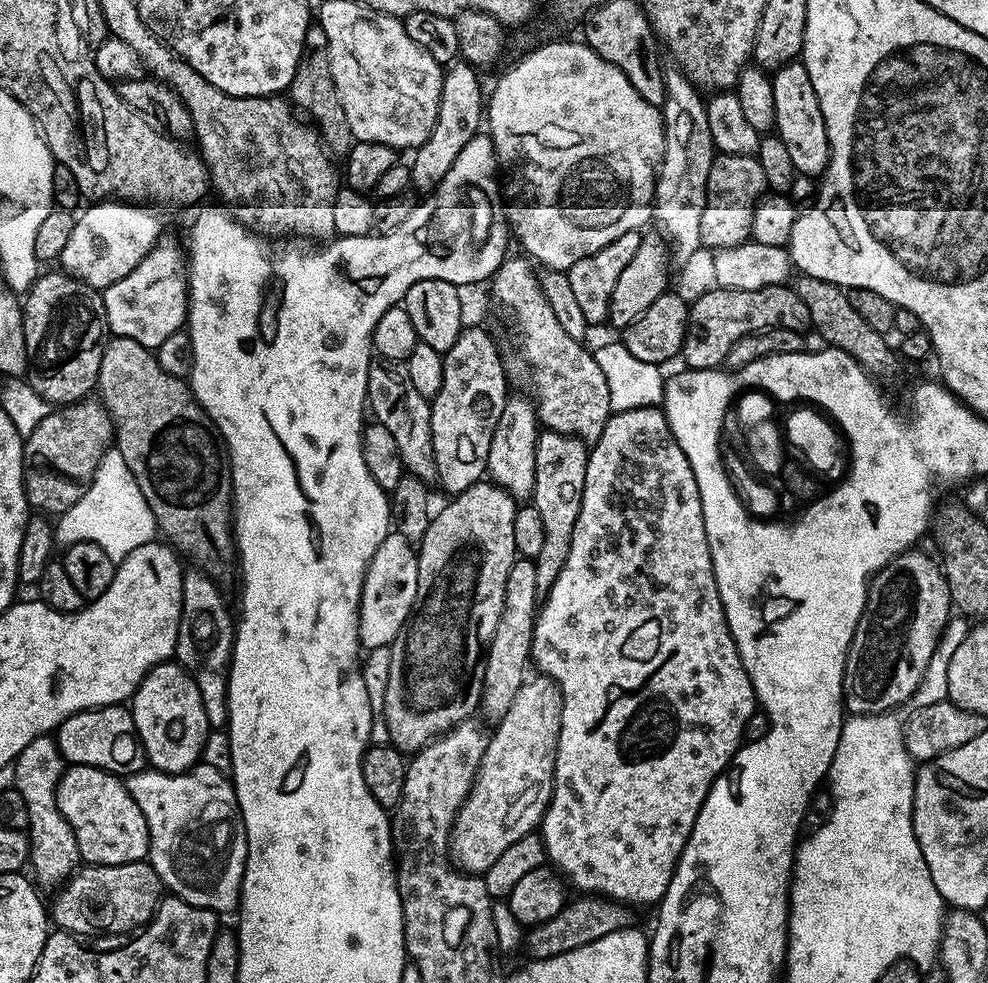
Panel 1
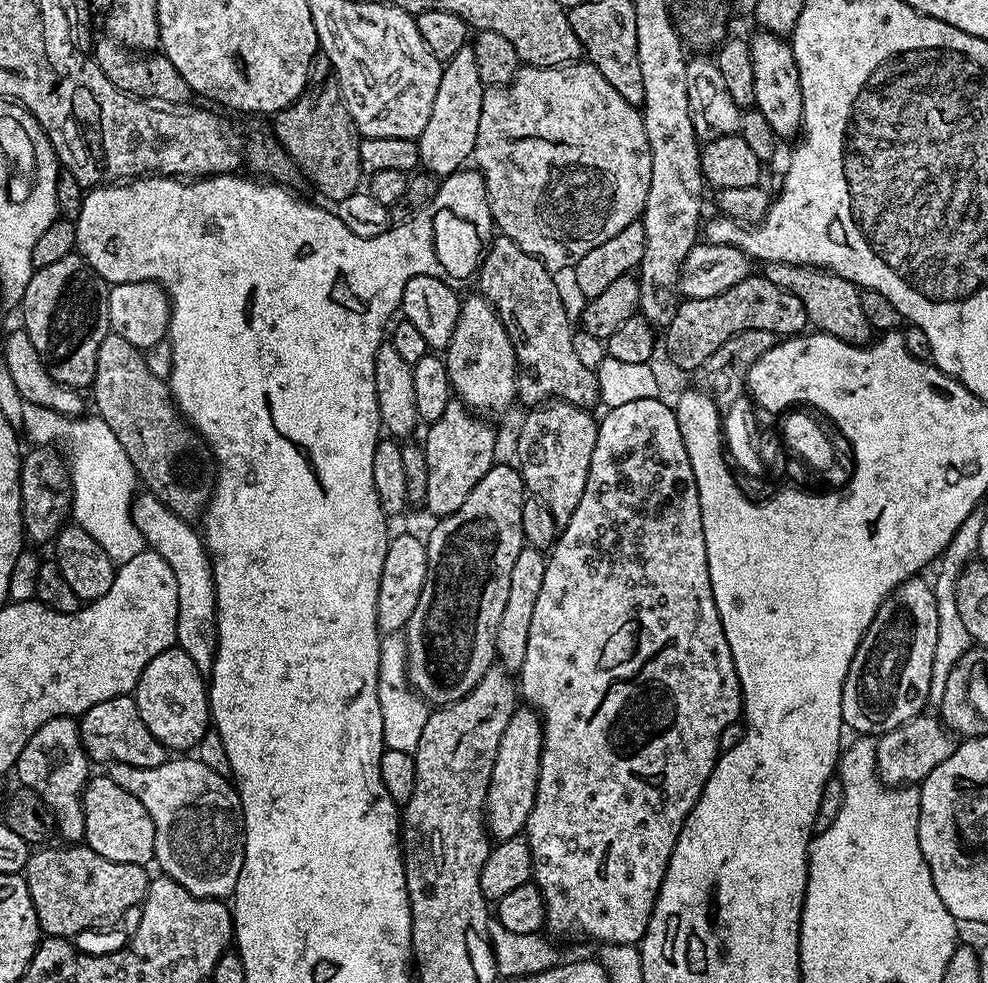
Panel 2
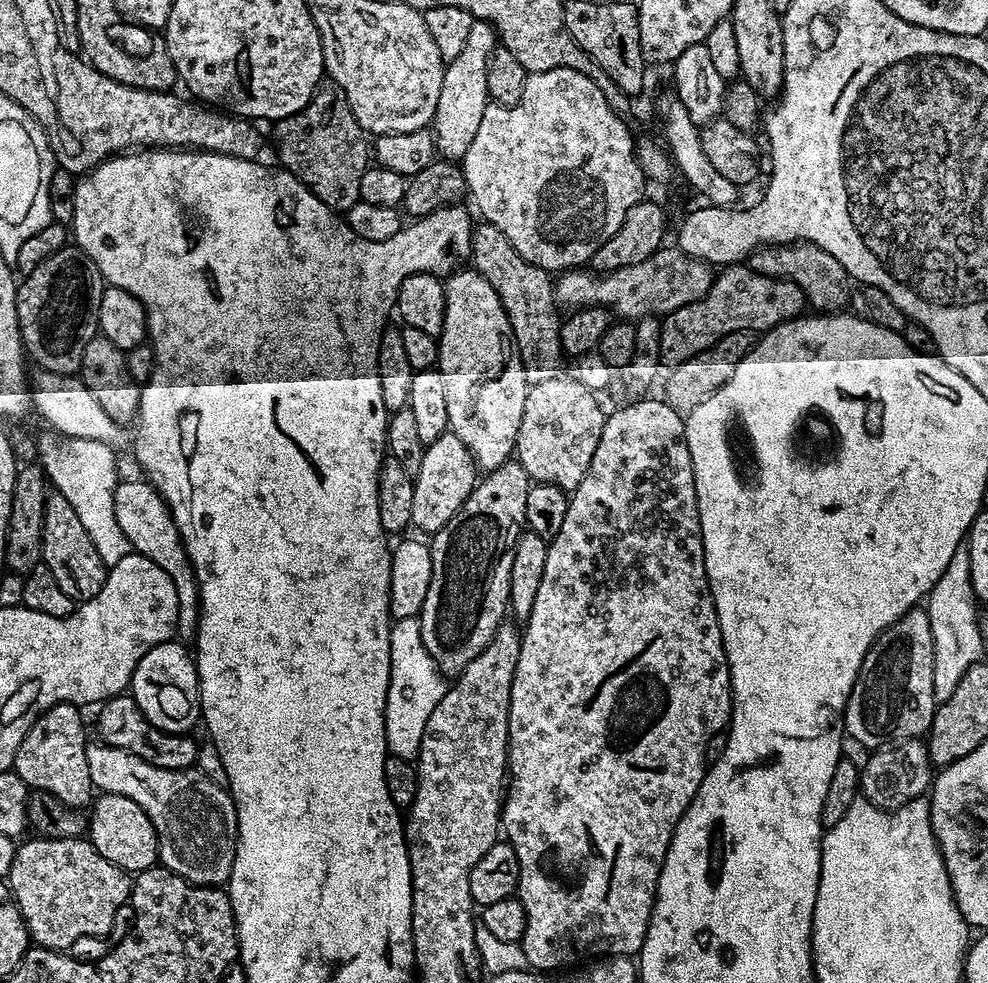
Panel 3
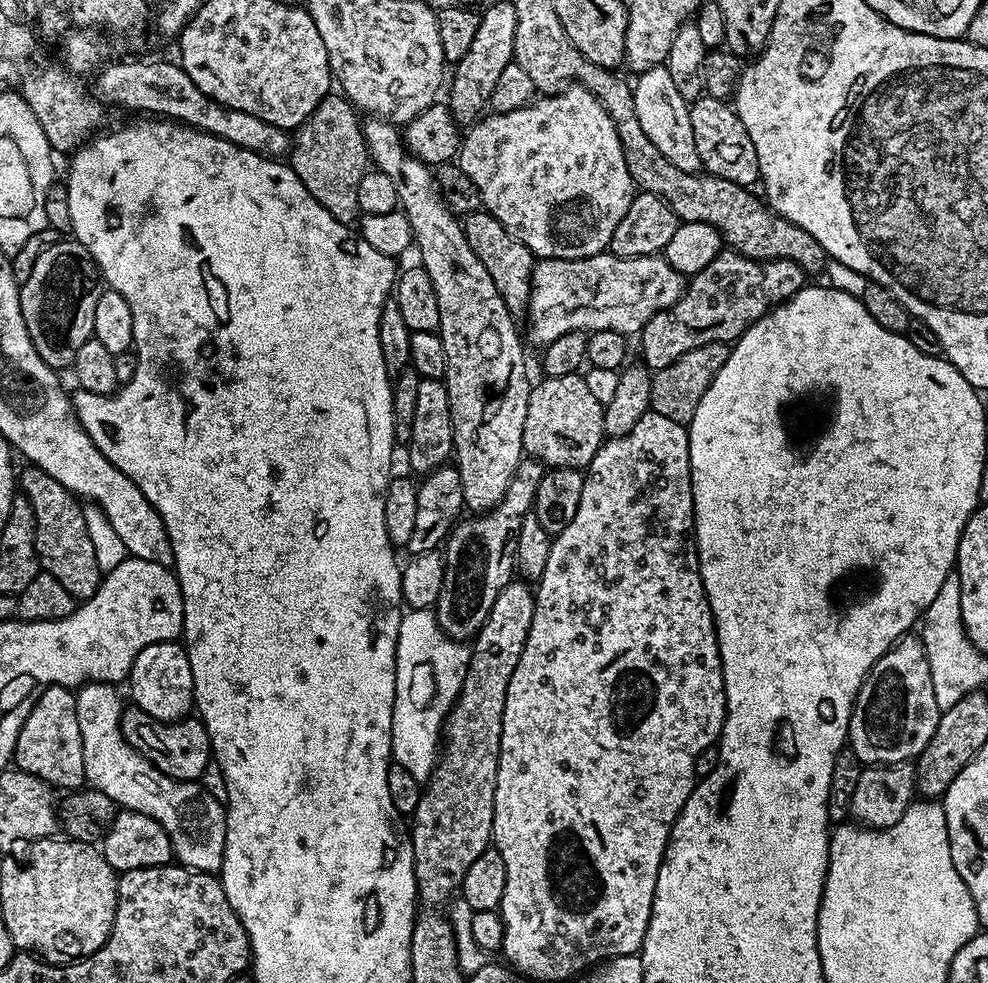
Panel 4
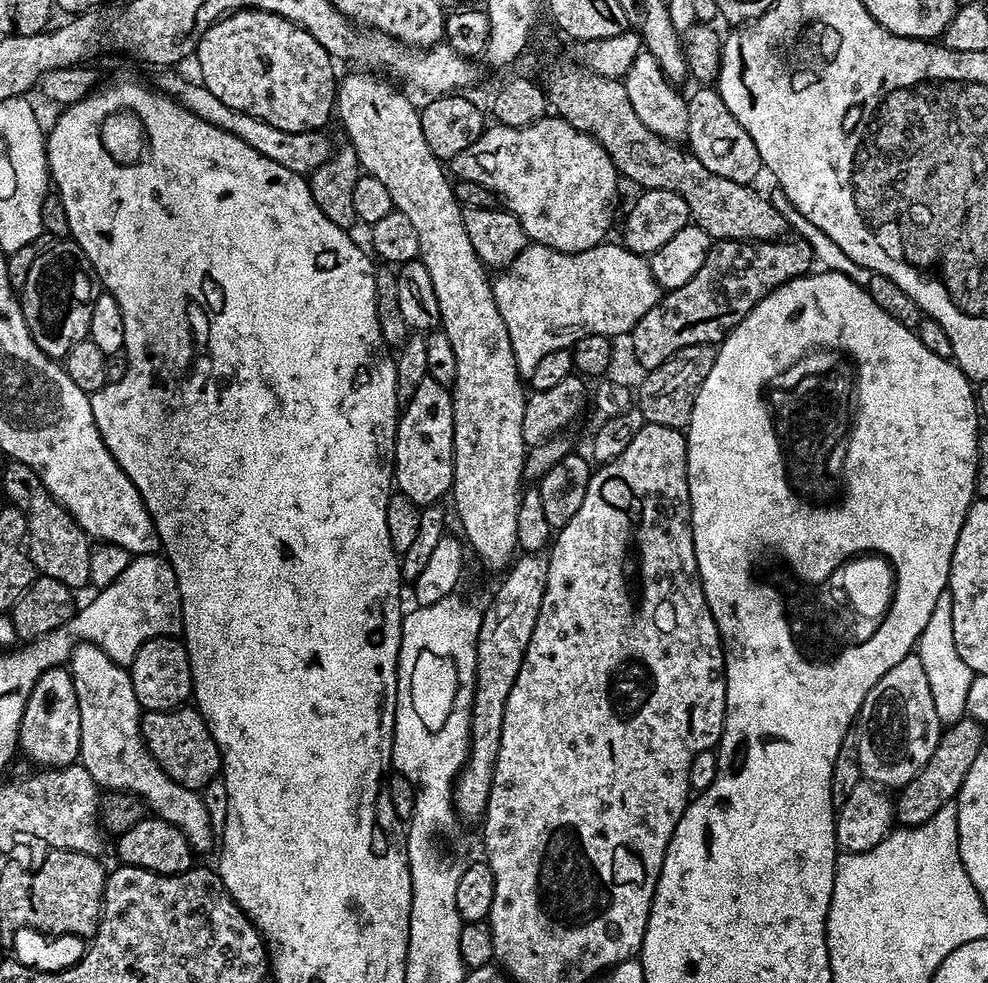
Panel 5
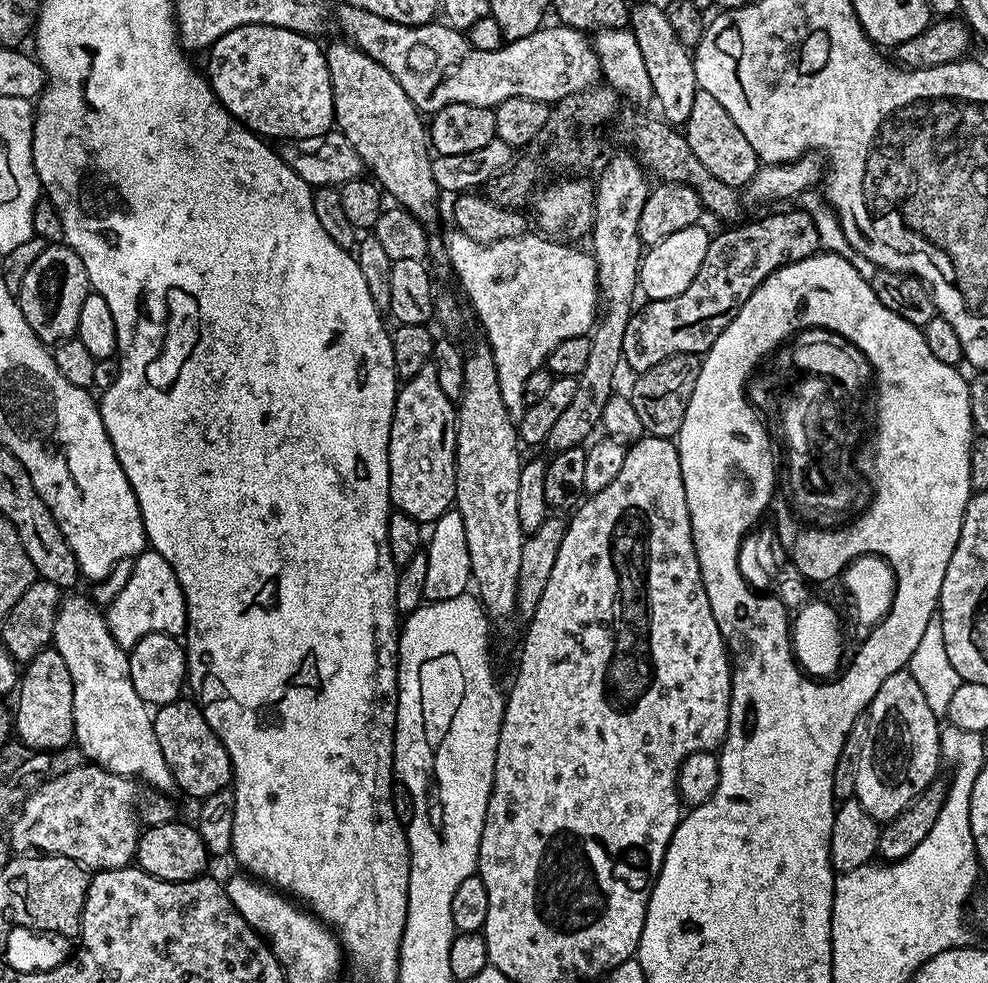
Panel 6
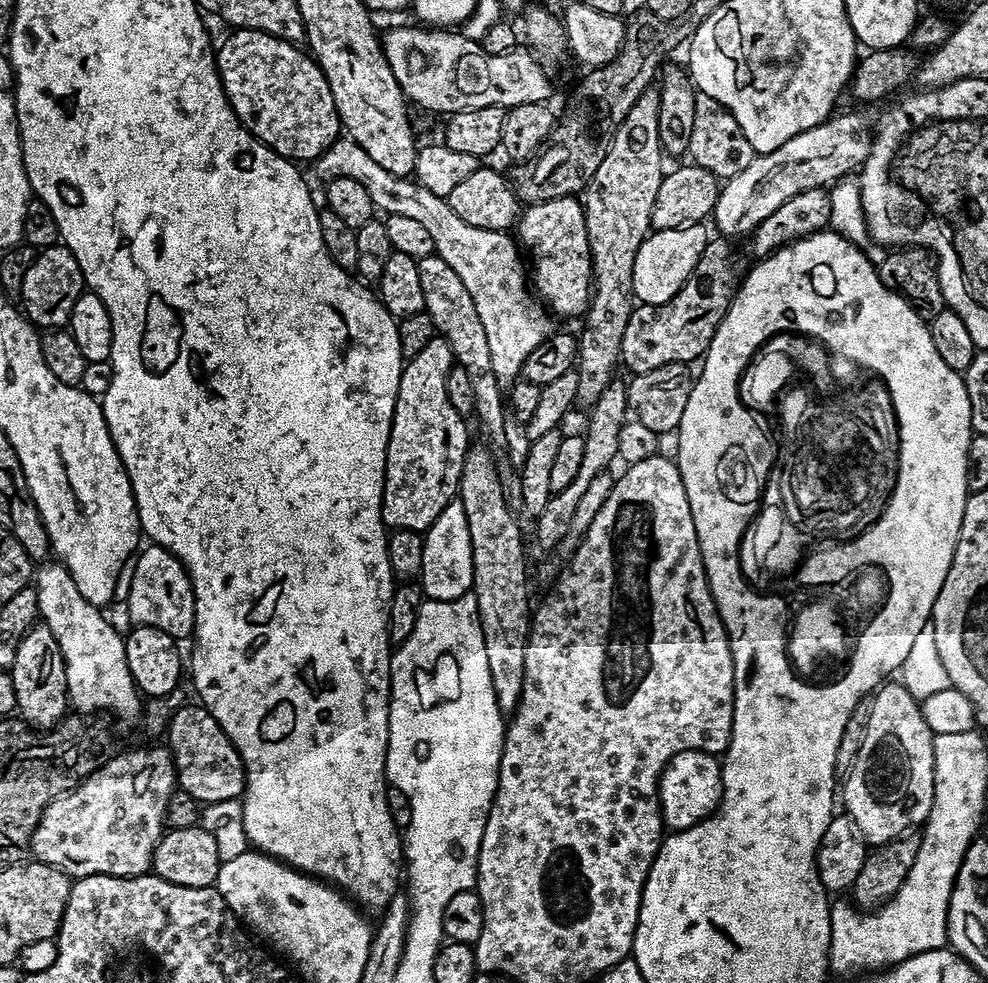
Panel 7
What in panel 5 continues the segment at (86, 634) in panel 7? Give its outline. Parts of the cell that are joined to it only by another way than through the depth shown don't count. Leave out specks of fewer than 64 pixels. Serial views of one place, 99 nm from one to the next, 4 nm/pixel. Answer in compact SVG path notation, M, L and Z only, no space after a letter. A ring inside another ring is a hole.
M83 642L72 649L70 671L80 715L79 763L101 789L133 792L161 820L178 826L178 830L186 834L193 853L210 851L214 829L210 814L206 814L203 795L170 779L160 769L160 763L148 753L138 734L140 703L134 694L131 671L114 662L98 645Z

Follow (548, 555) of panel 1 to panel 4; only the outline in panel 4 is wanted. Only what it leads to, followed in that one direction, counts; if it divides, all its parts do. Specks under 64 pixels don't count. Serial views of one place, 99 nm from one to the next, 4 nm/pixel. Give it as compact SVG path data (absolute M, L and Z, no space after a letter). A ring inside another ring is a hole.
M562 374L561 376L544 376L541 379L541 384L538 382L532 384L532 393L528 399L526 406L526 422L522 430L522 446L525 453L533 460L539 460L541 464L548 468L579 468L581 470L587 469L588 463L594 458L594 454L598 454L600 445L604 443L606 437L604 435L604 405L590 394L590 389L586 386L583 375L580 374Z

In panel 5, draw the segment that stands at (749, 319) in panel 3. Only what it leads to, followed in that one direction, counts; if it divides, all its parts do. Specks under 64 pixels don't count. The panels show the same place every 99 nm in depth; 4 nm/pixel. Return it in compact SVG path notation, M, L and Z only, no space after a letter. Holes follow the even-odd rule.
M781 238L779 240L718 240L709 247L702 266L686 282L686 286L665 291L658 303L633 326L634 352L639 362L651 370L662 366L673 354L690 346L699 344L719 345L720 341L739 326L742 318L769 296L778 286L790 282L799 276L806 276L814 268L814 257L810 246L799 238Z

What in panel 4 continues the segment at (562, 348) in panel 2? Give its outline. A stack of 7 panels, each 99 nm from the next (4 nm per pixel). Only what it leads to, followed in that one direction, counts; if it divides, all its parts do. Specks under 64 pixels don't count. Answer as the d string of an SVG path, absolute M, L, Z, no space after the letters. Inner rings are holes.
M483 210L470 212L462 220L466 242L470 242L470 250L478 257L478 262L486 266L486 274L490 274L494 286L498 286L498 294L502 294L502 302L506 302L508 311L513 317L520 318L528 311L528 303L532 297L532 269L534 257L530 249L522 246L498 218Z

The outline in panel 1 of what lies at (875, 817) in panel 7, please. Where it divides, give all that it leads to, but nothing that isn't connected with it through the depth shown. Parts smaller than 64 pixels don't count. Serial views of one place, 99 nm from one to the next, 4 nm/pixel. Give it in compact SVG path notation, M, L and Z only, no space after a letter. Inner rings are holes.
M909 550L895 556L868 585L868 601L864 603L864 613L854 630L848 658L844 662L844 707L849 713L865 716L891 712L899 709L899 704L907 705L918 690L926 666L930 666L930 654L934 654L936 643L948 625L948 611L953 611L954 605L943 571L933 557L931 560L926 553L916 551L920 550Z

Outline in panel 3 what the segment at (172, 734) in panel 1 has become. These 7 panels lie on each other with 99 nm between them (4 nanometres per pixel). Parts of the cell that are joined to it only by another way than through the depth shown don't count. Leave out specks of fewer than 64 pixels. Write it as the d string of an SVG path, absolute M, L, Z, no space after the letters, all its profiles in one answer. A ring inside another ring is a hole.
M170 639L165 644L155 644L138 662L132 673L130 694L155 728L164 732L191 733L195 724L201 723L200 679L191 651L183 643Z

